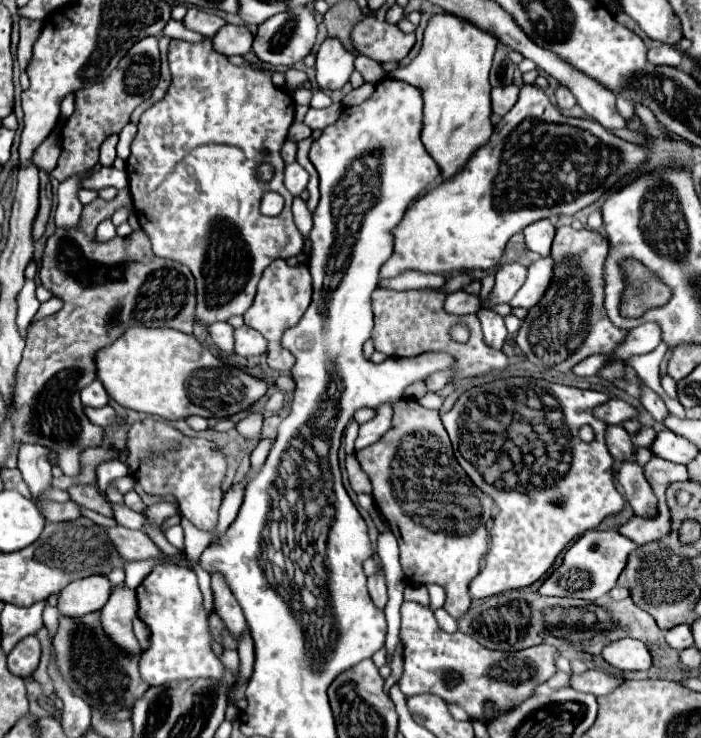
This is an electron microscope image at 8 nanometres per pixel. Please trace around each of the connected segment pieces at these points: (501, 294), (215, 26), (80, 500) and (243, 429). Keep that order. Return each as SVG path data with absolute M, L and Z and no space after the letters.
M499 266L497 274L497 289L493 289L489 303L501 304L501 302L509 302L515 292L523 286L527 270L523 266Z
M189 8L183 22L187 28L191 28L203 36L209 36L209 38L213 38L217 34L217 30L227 24L223 18L219 18L215 14L207 14L199 8Z
M73 484L69 490L69 496L73 502L77 502L79 506L85 506L85 508L91 508L103 516L109 516L111 518L111 508L109 504L103 500L103 496L97 492L95 486L89 486L89 484Z
M247 412L247 418L237 424L237 432L239 432L243 438L259 440L259 436L261 436L261 422L263 422L263 416Z

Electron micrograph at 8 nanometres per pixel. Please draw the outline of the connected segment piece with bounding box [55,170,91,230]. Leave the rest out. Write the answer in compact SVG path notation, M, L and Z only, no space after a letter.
M91 170L81 176L71 176L69 180L59 184L59 206L55 210L55 226L57 228L77 228L81 218L81 202L77 200L79 180L91 176Z

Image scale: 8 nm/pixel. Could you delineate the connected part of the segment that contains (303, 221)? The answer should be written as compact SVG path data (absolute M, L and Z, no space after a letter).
M295 198L295 200L293 200L293 216L295 216L295 224L297 224L299 232L301 232L303 238L305 238L303 254L309 254L309 250L311 250L309 232L311 232L311 228L313 228L313 220L311 220L311 212L309 212L307 204L305 204L301 198Z

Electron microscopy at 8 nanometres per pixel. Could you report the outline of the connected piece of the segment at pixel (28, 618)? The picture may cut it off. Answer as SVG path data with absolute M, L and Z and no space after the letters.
M45 602L33 604L29 608L17 608L15 604L7 604L1 614L1 646L5 652L13 650L19 640L25 636L33 636L43 628L43 608Z

